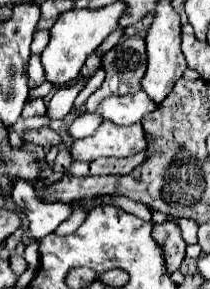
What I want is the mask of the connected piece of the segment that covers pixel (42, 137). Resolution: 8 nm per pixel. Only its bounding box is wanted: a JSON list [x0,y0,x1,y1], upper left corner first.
[24,128,62,146]

